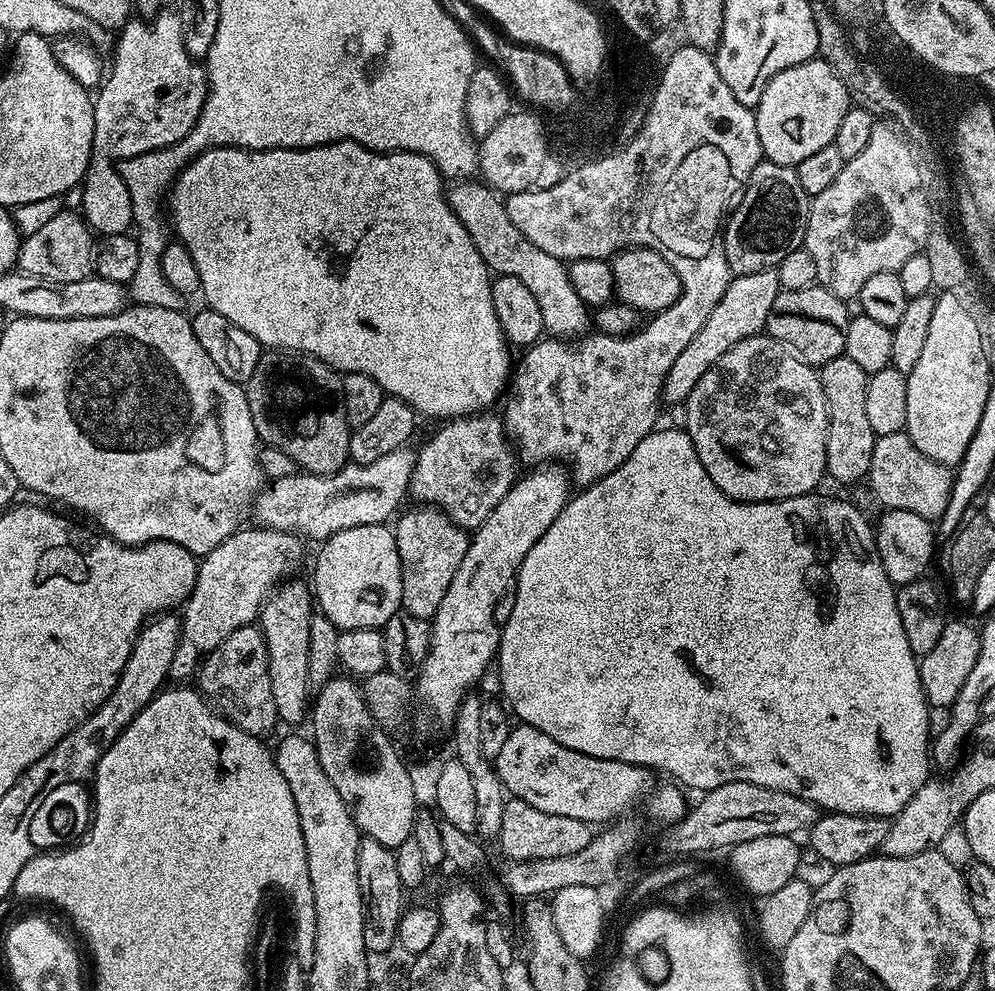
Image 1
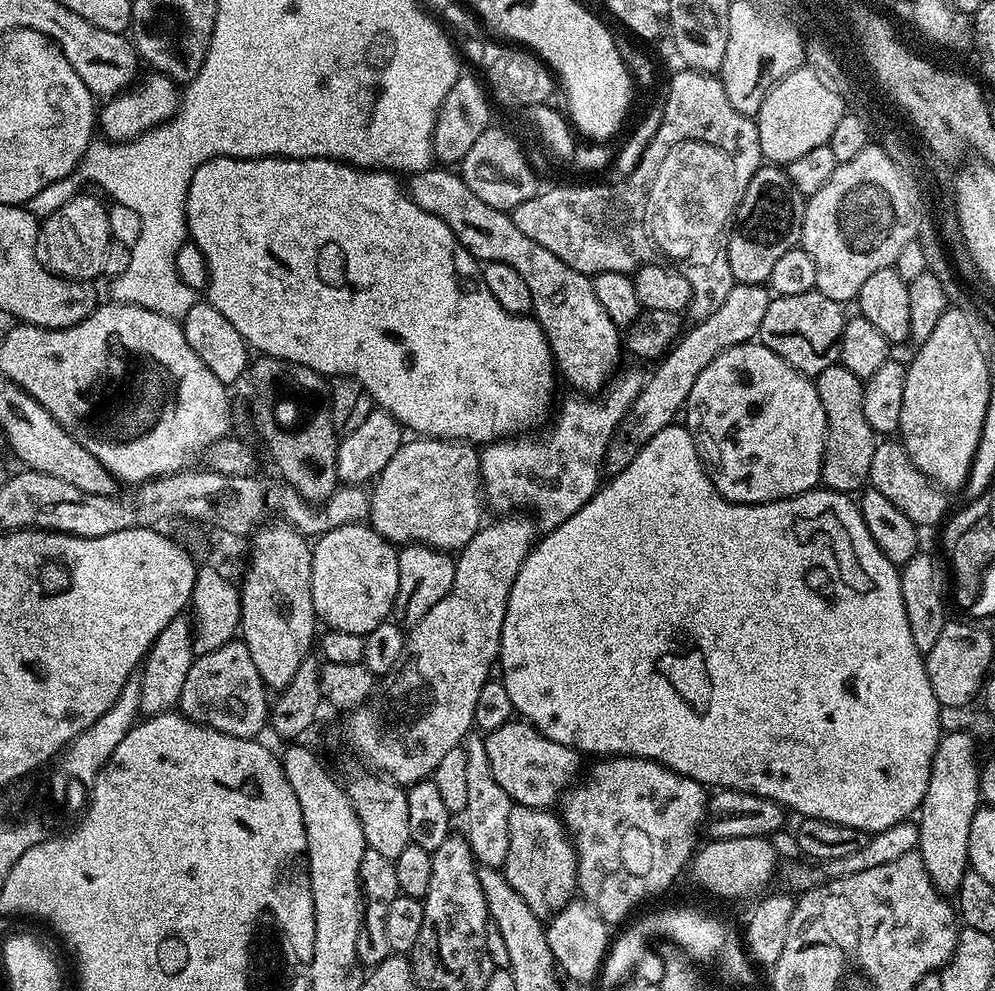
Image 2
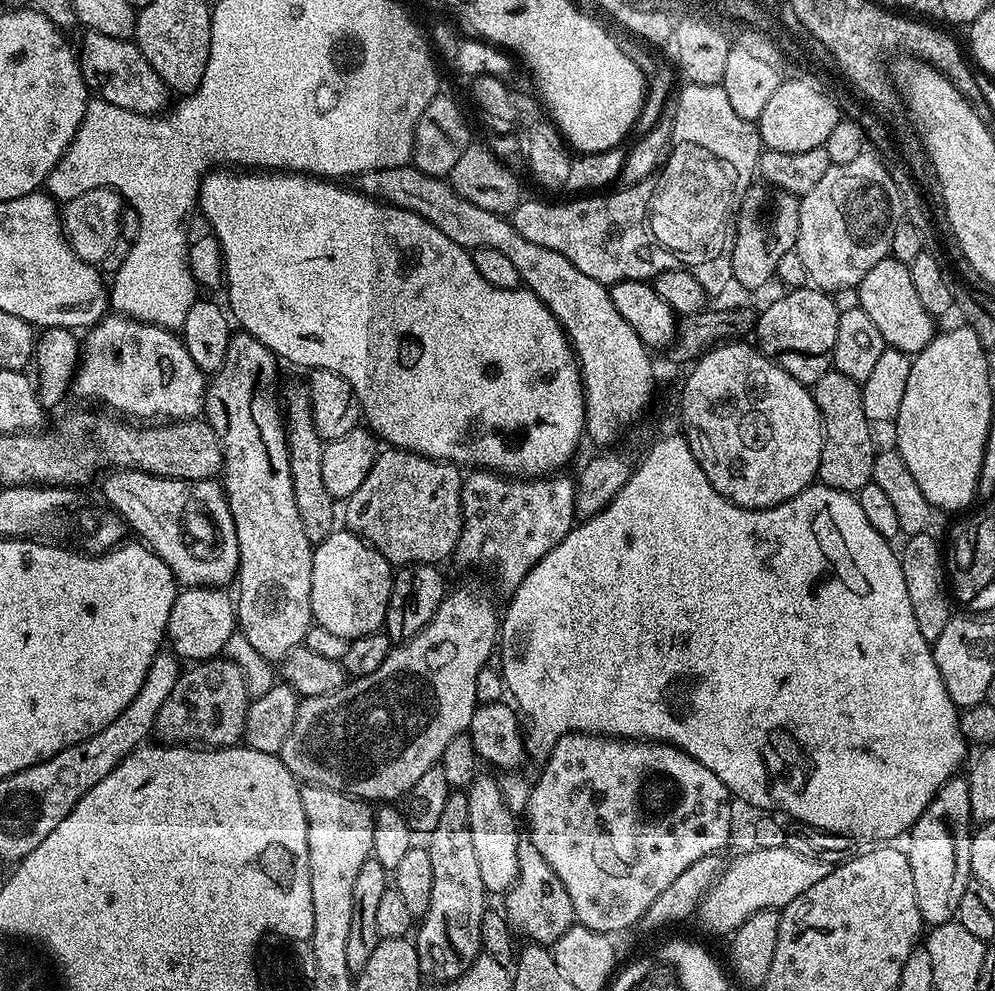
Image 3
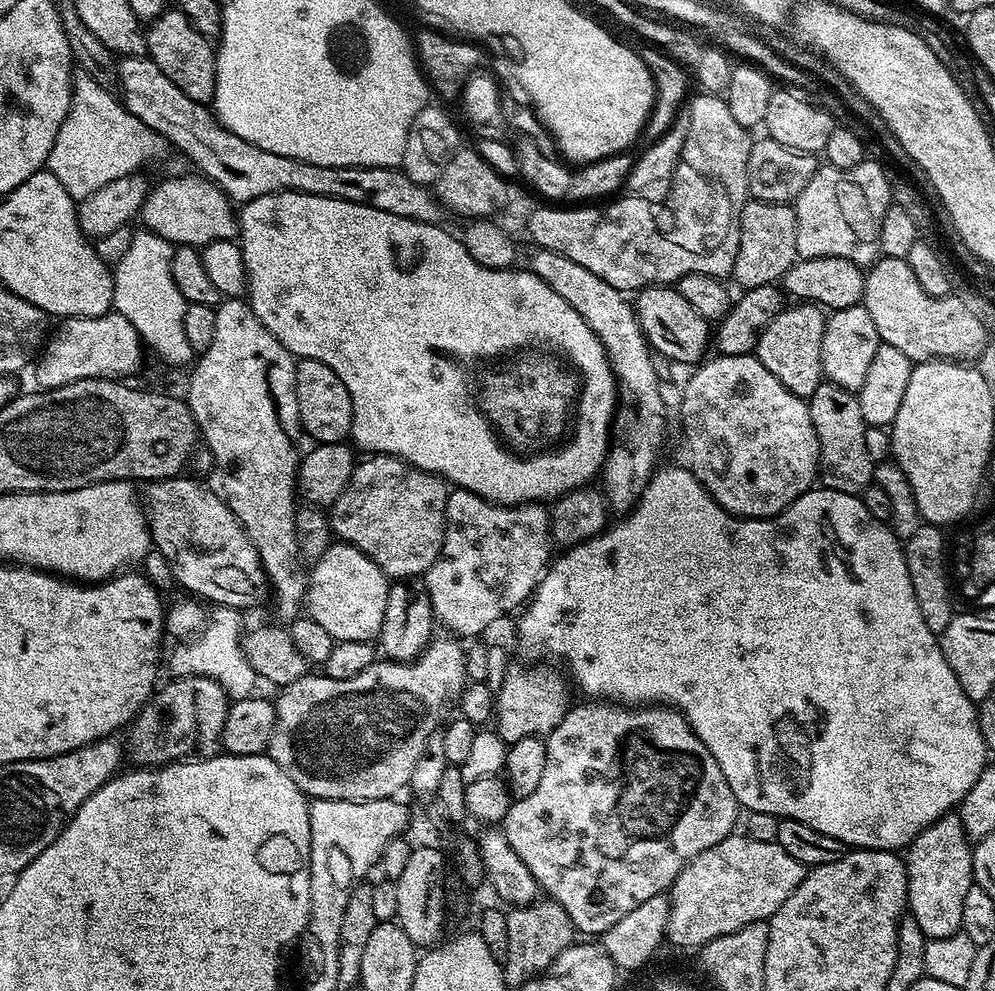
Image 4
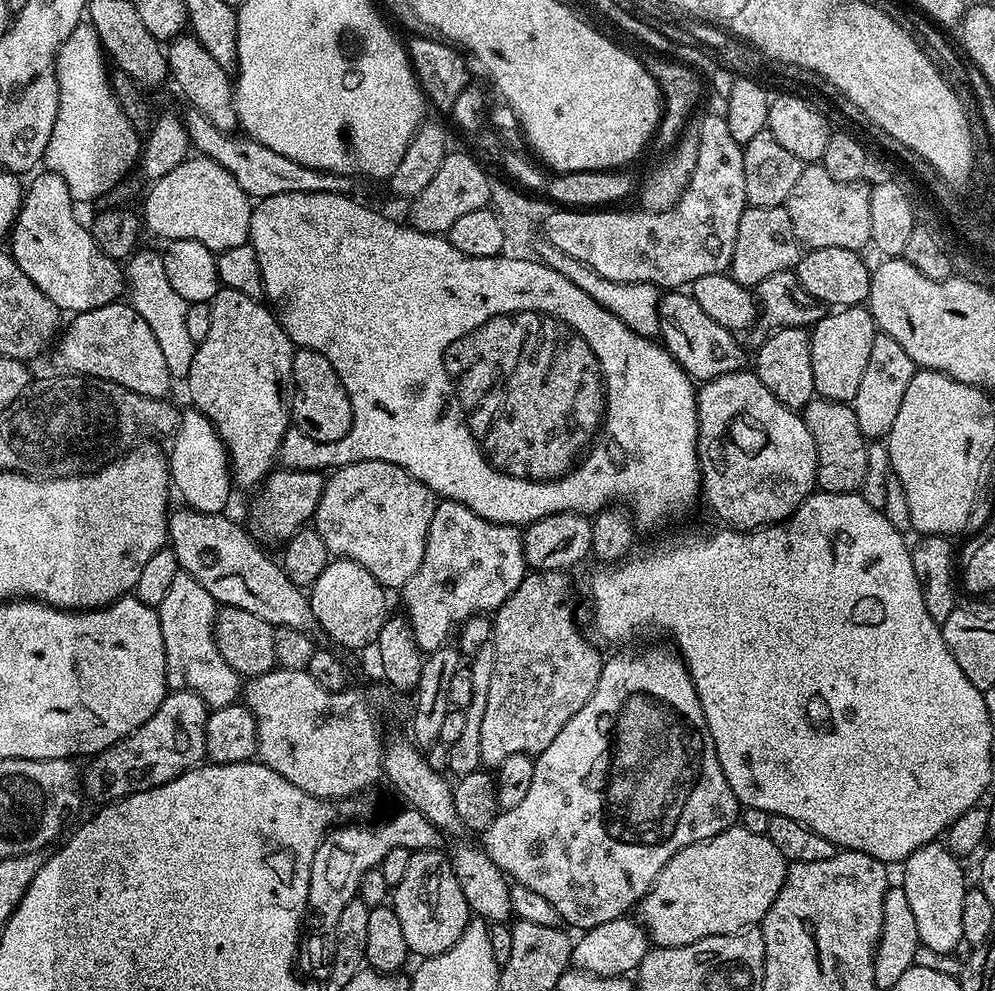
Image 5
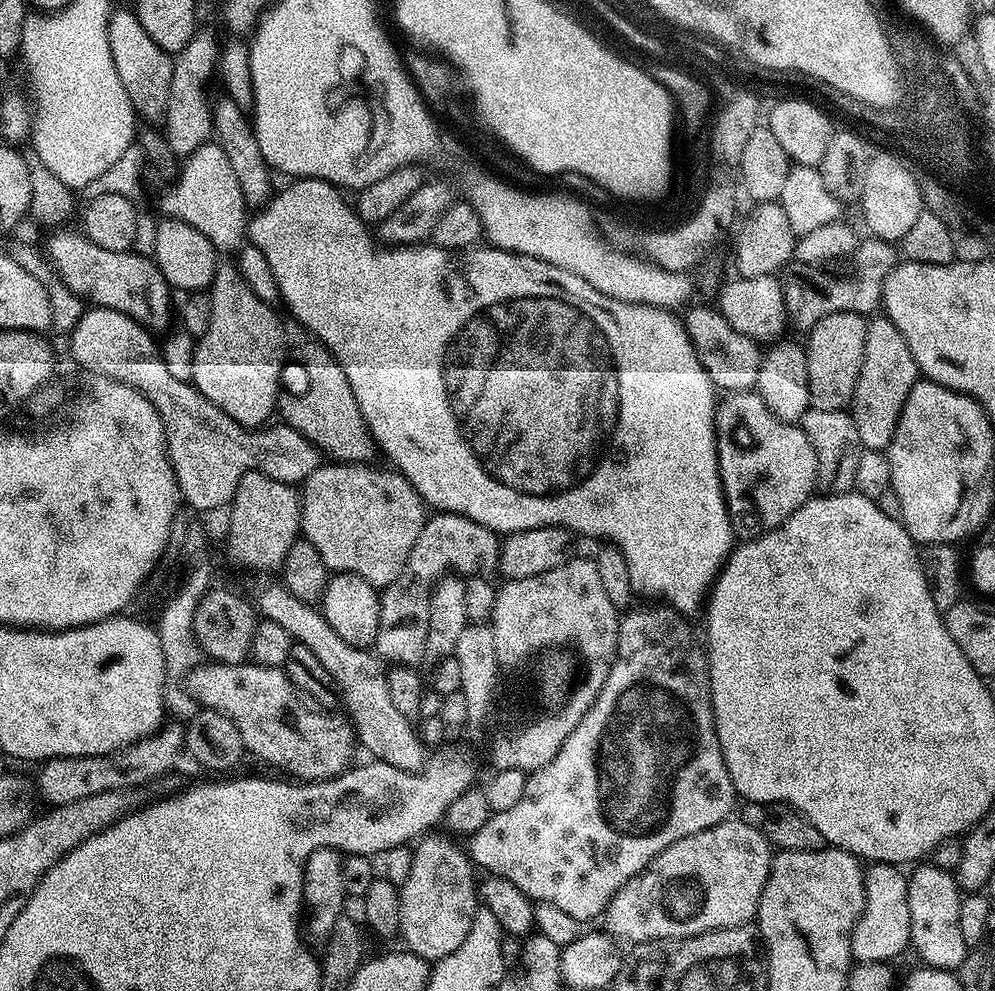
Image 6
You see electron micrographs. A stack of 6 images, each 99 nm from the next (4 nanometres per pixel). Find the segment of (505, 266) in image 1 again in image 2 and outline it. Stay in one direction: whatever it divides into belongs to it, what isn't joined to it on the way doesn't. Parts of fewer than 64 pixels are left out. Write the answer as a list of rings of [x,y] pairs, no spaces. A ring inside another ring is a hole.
[[[433,166],[427,168],[425,172],[415,173],[409,180],[412,181],[407,181],[406,191],[415,204],[422,206],[422,210],[442,218],[442,222],[450,226],[454,238],[458,238],[458,242],[466,246],[468,253],[477,262],[506,262],[506,266],[511,266],[517,274],[522,274],[530,290],[534,318],[546,334],[557,373],[563,379],[565,376],[576,387],[573,389],[577,393],[599,393],[617,375],[621,367],[619,364],[620,352],[622,353],[622,332],[610,318],[610,314],[602,310],[602,302],[598,302],[597,296],[594,295],[591,279],[585,273],[566,266],[566,262],[562,262],[562,258],[557,258],[555,254],[550,254],[546,246],[538,246],[538,242],[533,242],[527,234],[522,234],[522,230],[514,226],[509,213],[494,210],[494,206],[486,206],[486,202],[482,202],[482,198],[478,198],[470,190],[470,186],[466,186],[459,171],[449,170],[444,166]]]

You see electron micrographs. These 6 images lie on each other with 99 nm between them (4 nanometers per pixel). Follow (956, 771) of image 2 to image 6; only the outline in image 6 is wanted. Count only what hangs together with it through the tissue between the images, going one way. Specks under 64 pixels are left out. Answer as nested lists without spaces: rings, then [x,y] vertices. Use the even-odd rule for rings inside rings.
[[[930,862],[921,863],[911,869],[908,876],[912,939],[910,948],[921,965],[945,970],[959,970],[962,966],[970,950],[962,939],[962,929],[958,923],[958,906],[961,899],[962,889],[956,883],[953,873],[942,870]]]

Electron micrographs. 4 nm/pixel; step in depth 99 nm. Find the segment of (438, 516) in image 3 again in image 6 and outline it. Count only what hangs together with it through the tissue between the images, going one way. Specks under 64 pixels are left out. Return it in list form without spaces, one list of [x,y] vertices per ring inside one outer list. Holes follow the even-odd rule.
[[[324,462],[318,470],[314,470],[314,474],[310,474],[302,485],[302,495],[300,497],[300,531],[303,539],[310,542],[310,546],[314,546],[314,550],[318,550],[318,554],[322,554],[322,562],[328,567],[329,573],[349,572],[350,574],[358,574],[358,578],[366,578],[366,582],[370,582],[378,590],[383,590],[386,586],[390,586],[390,582],[394,582],[394,578],[398,578],[398,574],[402,570],[402,566],[406,566],[406,558],[410,558],[410,550],[414,550],[414,542],[418,542],[418,534],[422,534],[422,526],[426,519],[426,505],[420,495],[414,490],[414,486],[400,472],[384,468],[372,468],[371,463],[366,464],[342,464],[339,462]]]

